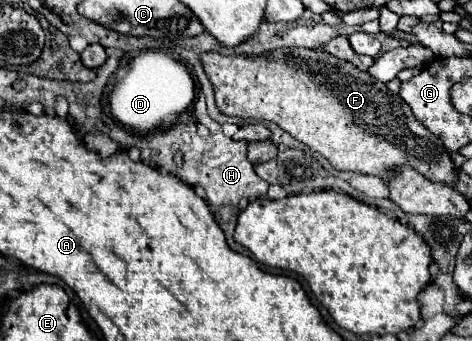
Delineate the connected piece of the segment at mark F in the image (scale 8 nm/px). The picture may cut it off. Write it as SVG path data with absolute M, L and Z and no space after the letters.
M278 47L276 51L264 55L220 55L216 51L208 51L200 53L200 59L214 87L216 107L224 115L272 121L312 151L322 153L330 165L340 171L368 173L388 179L388 169L396 165L410 165L430 181L456 181L456 169L442 141L420 125L416 117L412 117L412 111L404 99L390 93L388 87L382 81L376 81L368 71L360 71L356 65L332 57L324 49Z

